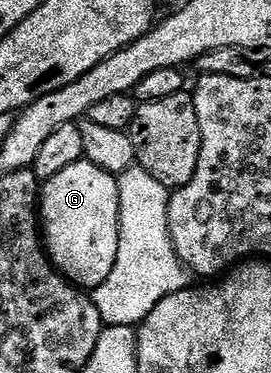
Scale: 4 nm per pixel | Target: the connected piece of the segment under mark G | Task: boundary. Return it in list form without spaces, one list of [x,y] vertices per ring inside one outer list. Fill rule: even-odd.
[[[85,159],[72,163],[72,167],[64,167],[60,175],[41,186],[40,233],[44,238],[44,248],[50,258],[50,264],[70,284],[83,291],[93,291],[108,279],[108,275],[112,275],[112,267],[116,267],[116,251],[120,247],[119,211],[120,191],[117,176]]]

